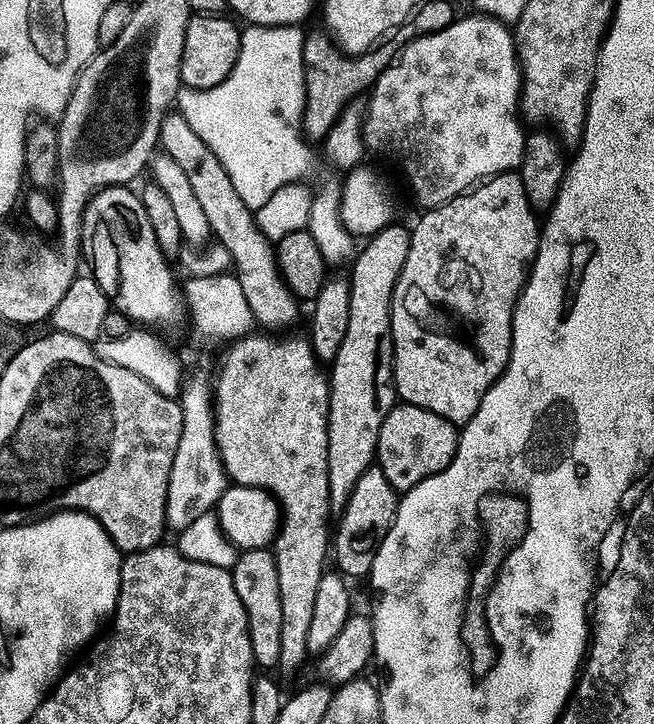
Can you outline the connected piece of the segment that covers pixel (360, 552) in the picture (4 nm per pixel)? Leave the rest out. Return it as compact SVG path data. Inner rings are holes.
M373 466L358 478L352 491L350 502L339 513L340 525L334 528L334 560L335 567L345 577L367 577L374 566L374 558L378 554L380 544L386 538L390 526L396 517L398 493L392 489L390 482L378 466Z

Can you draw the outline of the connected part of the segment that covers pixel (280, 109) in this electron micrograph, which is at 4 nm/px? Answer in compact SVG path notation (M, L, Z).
M248 26L240 33L240 49L238 50L238 62L234 62L234 70L230 70L230 74L222 82L218 82L218 86L213 88L185 88L181 87L179 94L176 96L175 107L186 118L186 122L190 122L190 126L194 126L194 134L198 134L198 138L202 138L202 142L206 142L206 146L210 146L210 150L214 150L214 154L218 154L218 162L222 162L222 166L226 166L226 174L230 174L230 182L234 182L234 190L238 190L238 198L242 198L242 202L246 202L246 206L253 210L260 208L262 202L266 202L266 198L270 198L272 194L282 186L294 184L305 179L304 175L312 168L312 152L309 141L302 135L300 127L300 119L304 113L304 63L302 62L302 46L306 35L305 29L300 26Z

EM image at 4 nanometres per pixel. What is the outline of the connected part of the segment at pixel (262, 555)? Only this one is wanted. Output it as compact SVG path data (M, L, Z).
M250 548L241 551L236 565L230 569L232 585L242 598L242 606L248 615L248 637L252 647L252 659L261 669L277 667L280 657L280 631L282 630L282 602L278 598L278 570L275 555L268 548Z

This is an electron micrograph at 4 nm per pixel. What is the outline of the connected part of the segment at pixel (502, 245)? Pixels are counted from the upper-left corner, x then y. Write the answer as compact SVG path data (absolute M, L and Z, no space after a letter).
M516 170L490 176L460 196L455 196L450 202L427 209L423 215L416 228L411 229L410 254L406 254L406 266L402 266L402 274L392 295L392 383L396 386L397 397L403 403L422 406L446 418L451 424L463 426L470 422L470 418L474 418L486 390L490 390L490 386L504 373L504 367L508 364L512 353L512 315L536 258L542 224L539 219L536 221L537 213L526 198L526 190L522 190L522 178Z

